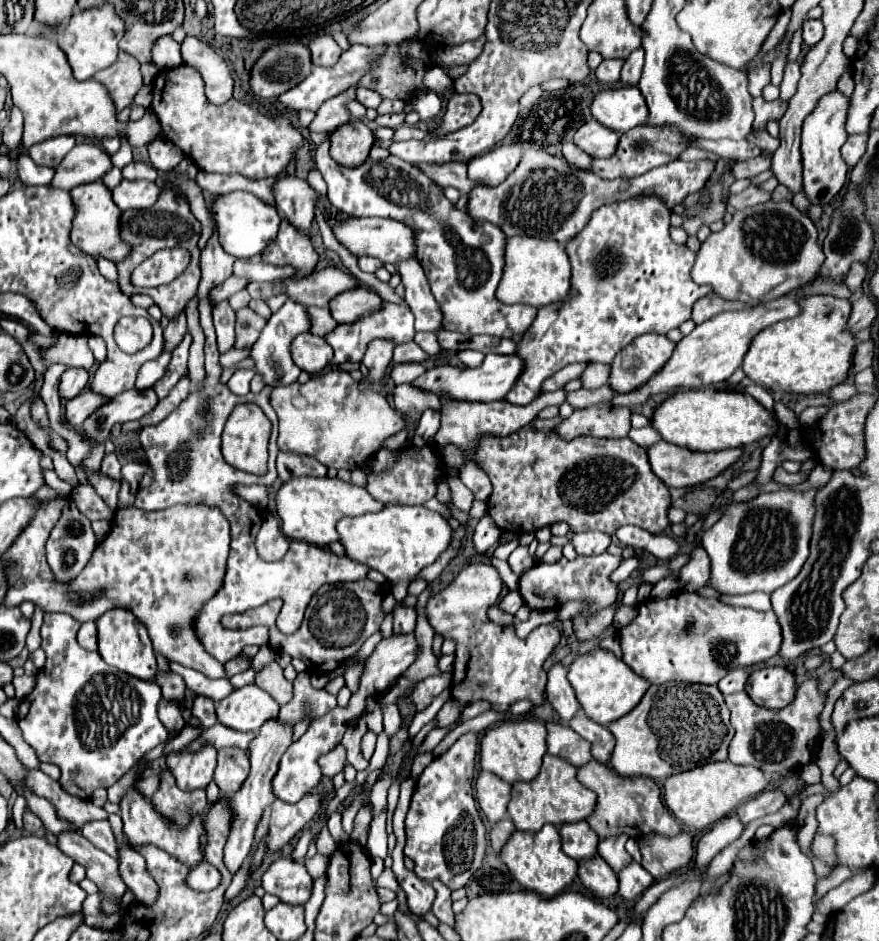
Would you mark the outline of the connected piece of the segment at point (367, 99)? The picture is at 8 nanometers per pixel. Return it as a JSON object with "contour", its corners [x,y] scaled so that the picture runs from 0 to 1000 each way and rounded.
{"contour":[[[407,92],[405,95],[405,107],[410,107],[414,114],[419,116],[428,116],[435,107],[435,103],[428,99],[428,97],[421,97],[421,95],[414,95],[414,92]]]}

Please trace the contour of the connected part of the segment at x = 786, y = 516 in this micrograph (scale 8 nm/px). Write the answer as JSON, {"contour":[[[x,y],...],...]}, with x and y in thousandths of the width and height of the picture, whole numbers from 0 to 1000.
{"contour":[[[928,520],[922,524],[903,524],[903,522],[883,522],[869,524],[851,535],[828,537],[824,549],[810,558],[805,564],[799,566],[799,581],[810,594],[808,600],[808,624],[826,632],[846,632],[846,630],[881,630],[885,624],[901,617],[908,607],[912,605],[919,592],[919,575],[924,564],[924,549],[926,549],[926,526]]]}

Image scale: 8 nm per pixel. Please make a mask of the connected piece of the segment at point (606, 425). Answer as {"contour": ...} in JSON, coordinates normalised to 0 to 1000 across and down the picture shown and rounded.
{"contour":[[[689,428],[655,435],[630,458],[639,467],[653,467],[658,462],[692,464],[692,467],[712,464],[717,458],[717,435],[689,435]]]}

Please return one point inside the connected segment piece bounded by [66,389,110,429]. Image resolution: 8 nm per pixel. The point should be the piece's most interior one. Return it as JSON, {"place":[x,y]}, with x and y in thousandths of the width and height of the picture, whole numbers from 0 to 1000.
{"place":[88,435]}

